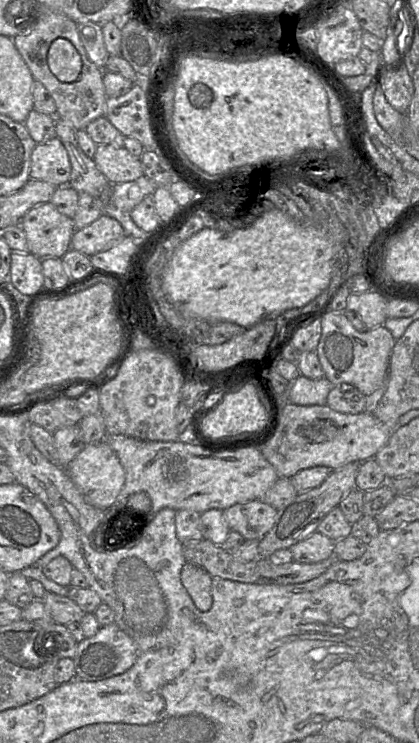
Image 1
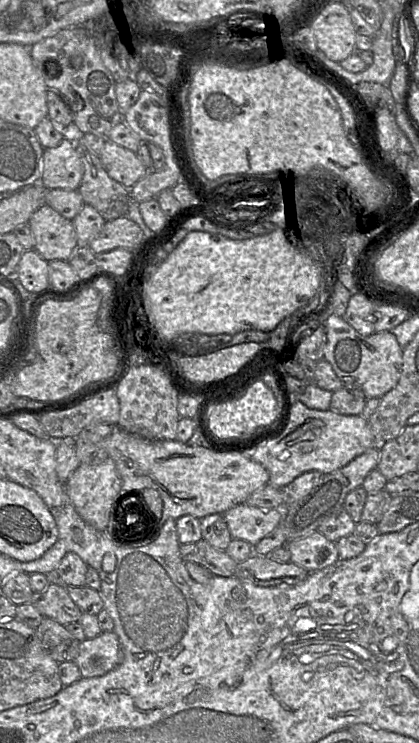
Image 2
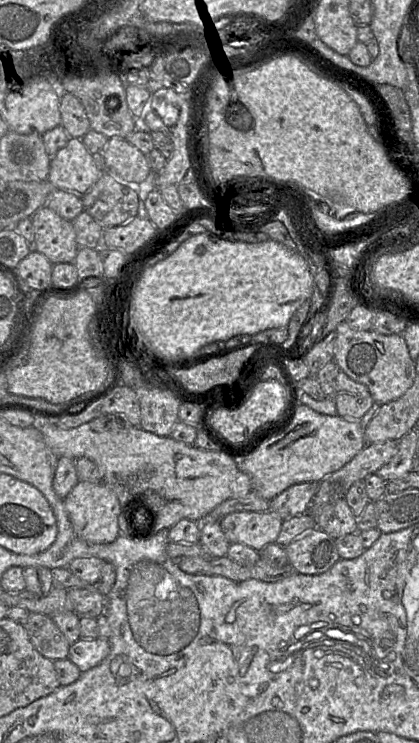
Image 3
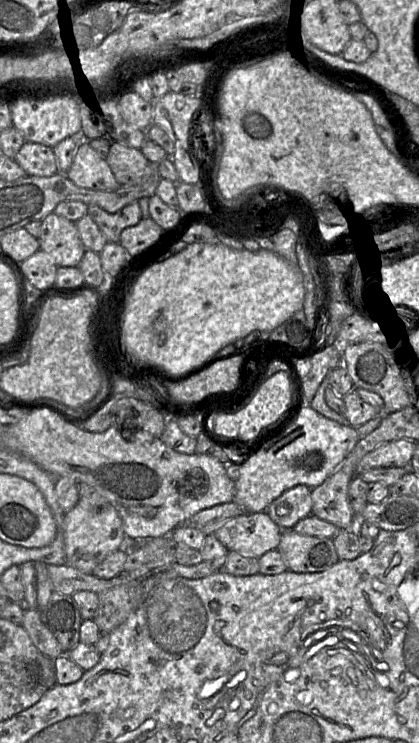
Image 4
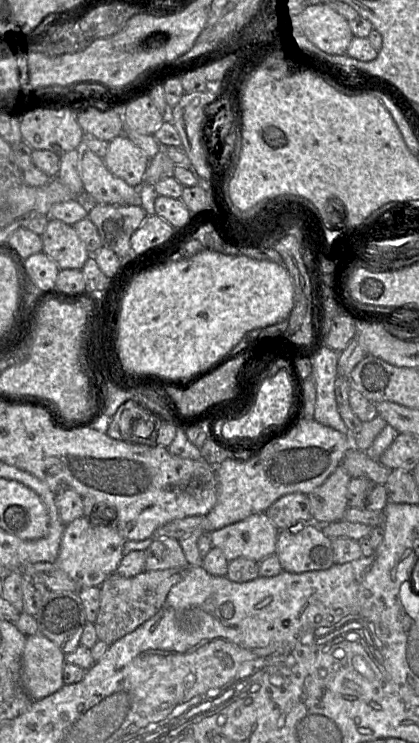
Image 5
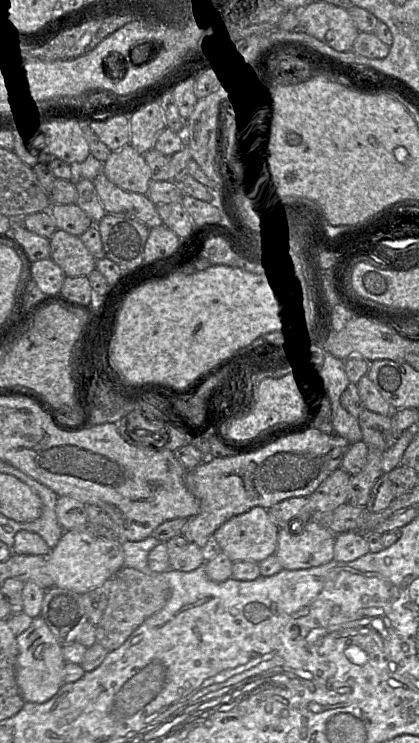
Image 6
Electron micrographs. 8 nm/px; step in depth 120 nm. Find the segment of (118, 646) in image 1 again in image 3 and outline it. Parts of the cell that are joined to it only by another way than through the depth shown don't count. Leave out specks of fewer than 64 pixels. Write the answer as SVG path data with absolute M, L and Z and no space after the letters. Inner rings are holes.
M102 638L79 639L70 645L68 659L83 673L100 664L110 653L108 640Z

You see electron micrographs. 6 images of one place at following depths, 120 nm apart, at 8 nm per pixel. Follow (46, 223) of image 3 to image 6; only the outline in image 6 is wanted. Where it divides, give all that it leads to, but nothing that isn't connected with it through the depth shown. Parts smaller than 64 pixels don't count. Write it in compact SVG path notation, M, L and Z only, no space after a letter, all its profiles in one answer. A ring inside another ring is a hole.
M57 229L50 240L50 259L65 273L66 277L87 277L96 269L96 259L85 247L78 236Z

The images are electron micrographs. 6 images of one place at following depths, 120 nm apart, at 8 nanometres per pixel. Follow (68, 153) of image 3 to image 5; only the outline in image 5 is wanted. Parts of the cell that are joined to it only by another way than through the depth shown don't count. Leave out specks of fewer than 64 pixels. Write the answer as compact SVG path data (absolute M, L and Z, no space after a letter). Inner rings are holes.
M83 149L81 180L89 201L111 205L141 206L139 189L113 175L103 159L90 150Z

